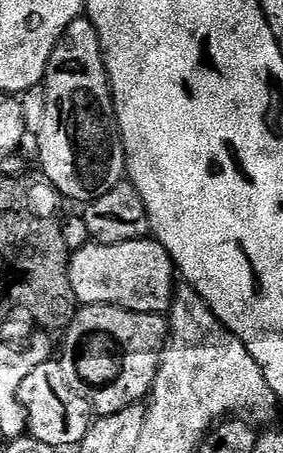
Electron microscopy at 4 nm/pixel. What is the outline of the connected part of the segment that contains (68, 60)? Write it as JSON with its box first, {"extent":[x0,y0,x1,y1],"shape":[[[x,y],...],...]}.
{"extent":[35,16,126,204],"shape":[[[88,16],[74,18],[70,21],[69,27],[63,32],[63,36],[55,44],[51,52],[51,60],[47,60],[44,80],[45,95],[47,96],[47,109],[43,119],[43,132],[35,136],[37,142],[37,154],[41,157],[41,170],[49,177],[49,182],[65,198],[70,198],[73,202],[88,204],[94,202],[99,196],[107,196],[111,188],[115,188],[126,177],[125,169],[125,149],[121,143],[121,129],[117,127],[117,110],[113,107],[113,92],[109,89],[109,73],[105,67],[105,53],[101,50],[101,41],[97,35],[95,24]]]}

